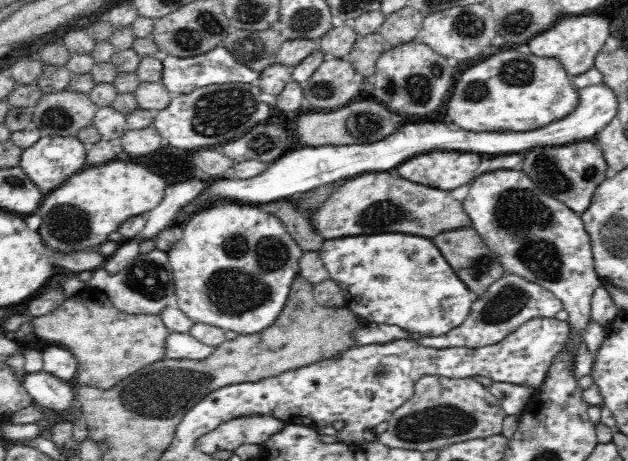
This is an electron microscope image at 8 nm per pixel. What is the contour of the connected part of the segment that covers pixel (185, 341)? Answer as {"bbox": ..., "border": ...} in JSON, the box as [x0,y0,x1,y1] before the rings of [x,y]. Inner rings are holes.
{"bbox":[162,332,214,359],"border":[[[170,332],[164,341],[162,359],[204,359],[214,351],[212,346],[204,345],[188,333]]]}

